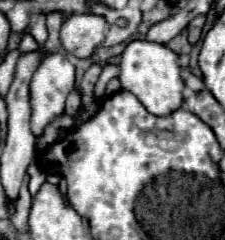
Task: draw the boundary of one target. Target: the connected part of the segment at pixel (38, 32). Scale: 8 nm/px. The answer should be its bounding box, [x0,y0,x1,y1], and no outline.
[29,17,47,45]

